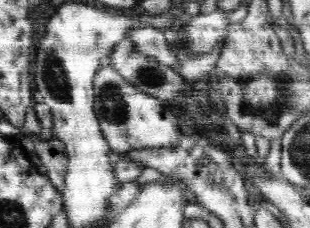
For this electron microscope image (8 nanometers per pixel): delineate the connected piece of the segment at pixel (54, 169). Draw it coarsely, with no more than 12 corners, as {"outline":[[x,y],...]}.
{"outline":[[36,140],[33,157],[61,192],[68,165],[63,142]]}

